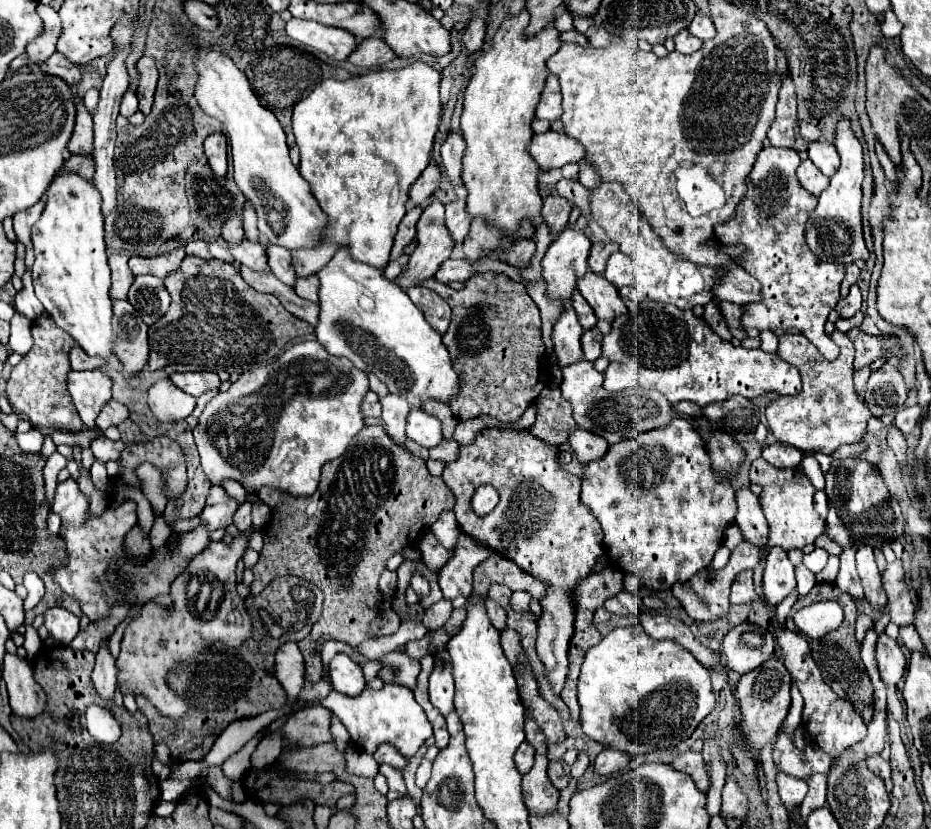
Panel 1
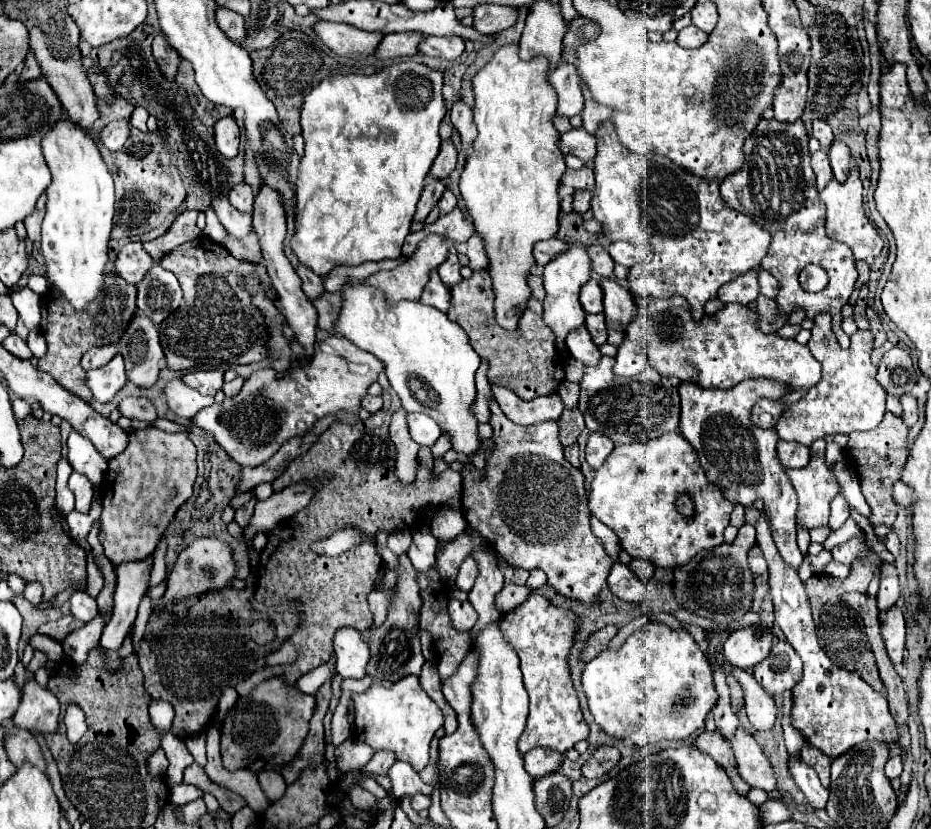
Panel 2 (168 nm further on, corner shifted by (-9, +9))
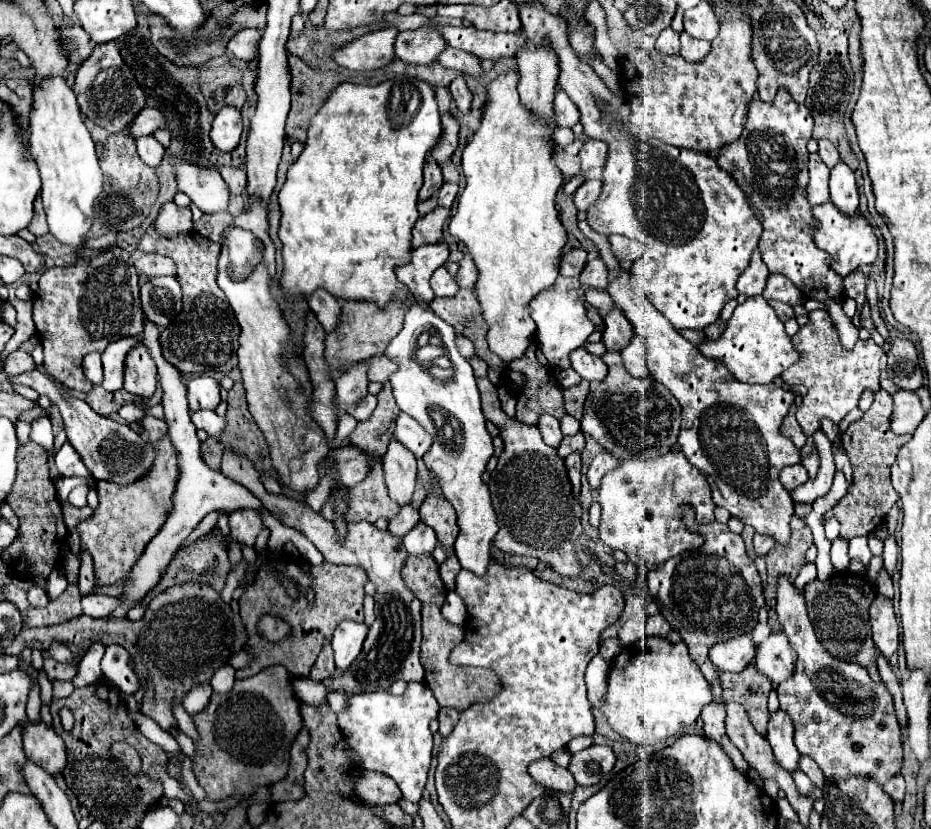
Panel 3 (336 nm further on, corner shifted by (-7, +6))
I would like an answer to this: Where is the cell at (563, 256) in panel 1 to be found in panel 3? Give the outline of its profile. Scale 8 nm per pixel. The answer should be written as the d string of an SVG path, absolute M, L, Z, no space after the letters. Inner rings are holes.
M549 288L541 292L533 300L533 304L529 304L531 318L537 324L537 340L541 344L541 352L553 370L567 370L571 366L569 352L581 348L587 342L589 334L593 332L593 324L585 316L585 306L581 300L583 294L585 294L583 288L567 290L567 292L557 292Z

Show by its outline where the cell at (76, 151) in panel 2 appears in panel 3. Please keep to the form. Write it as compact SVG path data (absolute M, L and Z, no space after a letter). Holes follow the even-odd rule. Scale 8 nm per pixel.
M49 76L33 84L33 108L29 114L29 150L41 176L41 198L49 232L59 242L81 248L85 232L95 218L95 202L101 196L103 172L95 156L95 144L83 124L75 92L65 78Z

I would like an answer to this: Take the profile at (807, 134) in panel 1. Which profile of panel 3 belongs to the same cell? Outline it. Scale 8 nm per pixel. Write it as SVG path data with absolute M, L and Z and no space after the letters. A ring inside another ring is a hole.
M817 140L819 142L819 156L827 164L827 168L833 168L839 162L837 148L829 140Z

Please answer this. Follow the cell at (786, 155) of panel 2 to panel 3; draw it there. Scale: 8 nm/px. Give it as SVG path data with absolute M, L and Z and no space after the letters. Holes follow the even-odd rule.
M779 88L775 100L751 100L747 122L741 140L725 144L717 154L717 162L727 170L737 184L745 190L749 204L753 206L757 220L763 226L759 238L759 250L769 272L787 276L807 298L817 298L829 304L831 318L839 330L839 338L845 350L853 348L859 340L859 330L841 310L843 278L831 270L829 258L813 244L815 220L805 196L807 186L807 142L811 140L813 118L805 104L797 104L785 88Z

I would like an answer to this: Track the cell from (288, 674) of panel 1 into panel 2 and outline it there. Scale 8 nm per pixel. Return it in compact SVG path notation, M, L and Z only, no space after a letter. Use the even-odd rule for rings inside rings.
M285 641L279 651L267 657L267 663L269 665L289 665L291 661L295 661L295 657L299 657L299 651L295 649L295 645L291 645L291 641Z

